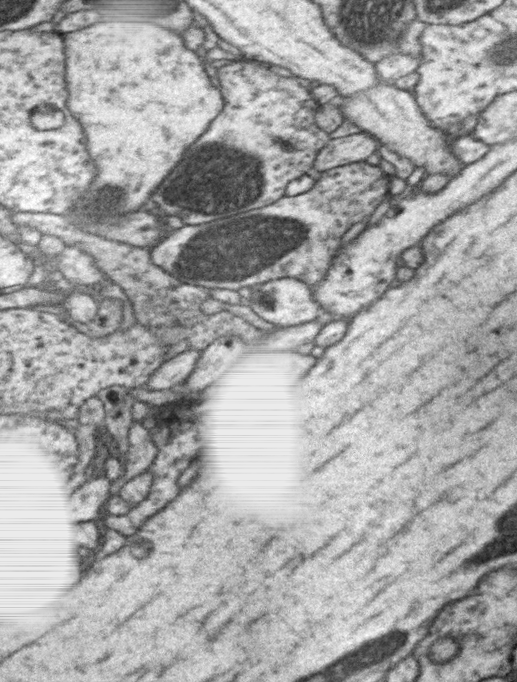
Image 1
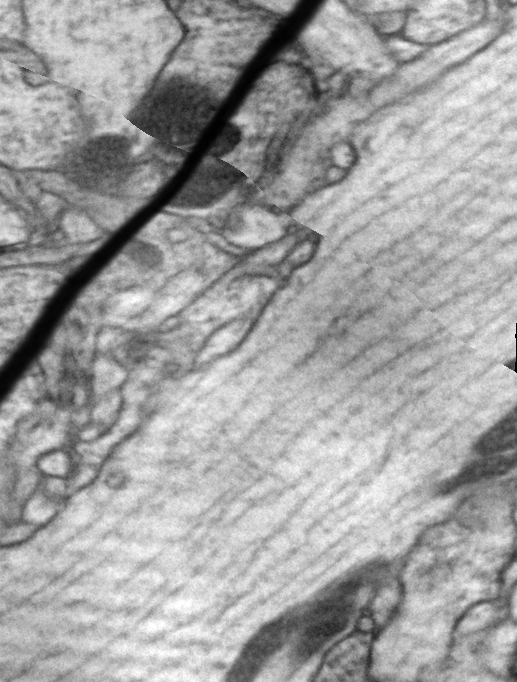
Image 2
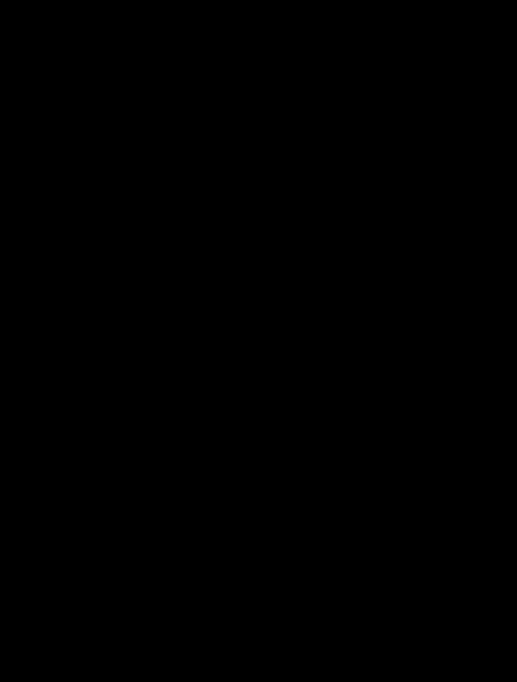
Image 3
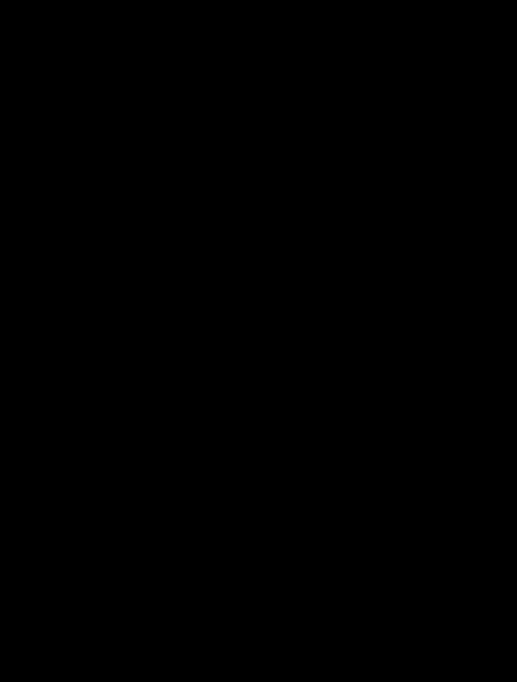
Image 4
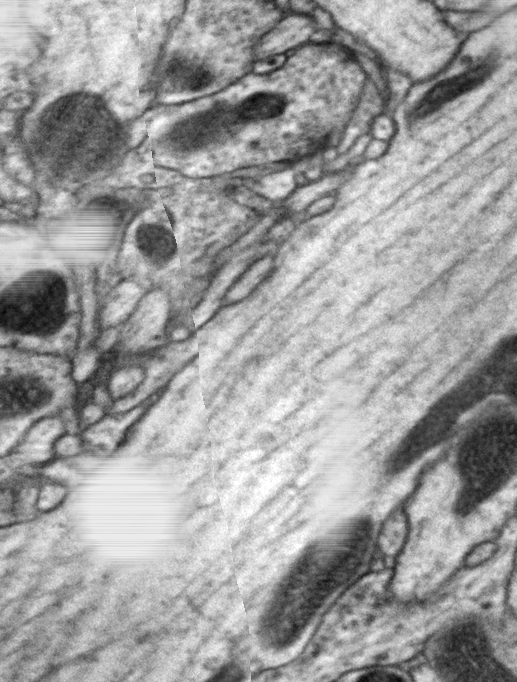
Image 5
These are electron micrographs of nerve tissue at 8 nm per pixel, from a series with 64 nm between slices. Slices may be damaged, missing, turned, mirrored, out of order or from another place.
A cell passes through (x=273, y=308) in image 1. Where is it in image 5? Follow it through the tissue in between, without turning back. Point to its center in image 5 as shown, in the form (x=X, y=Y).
(x=275, y=187)

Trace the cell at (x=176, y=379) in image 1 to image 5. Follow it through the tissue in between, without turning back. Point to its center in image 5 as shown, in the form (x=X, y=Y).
(x=122, y=301)

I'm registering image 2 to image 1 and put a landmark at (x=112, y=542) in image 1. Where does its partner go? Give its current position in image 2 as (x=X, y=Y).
(x=87, y=471)

